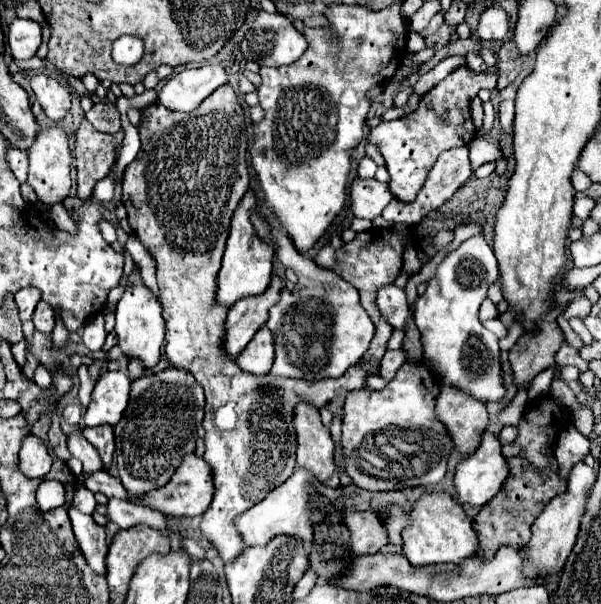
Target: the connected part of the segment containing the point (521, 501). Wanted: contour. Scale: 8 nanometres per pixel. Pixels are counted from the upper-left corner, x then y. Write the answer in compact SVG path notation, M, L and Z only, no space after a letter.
M513 456L507 460L509 464L509 478L501 492L487 502L487 506L481 508L481 512L473 520L473 528L479 538L479 550L475 556L491 558L499 546L525 546L531 538L531 524L539 516L539 510L543 510L549 500L557 494L561 494L567 488L567 482L559 480L555 472L551 476L541 478L535 468L521 456Z

